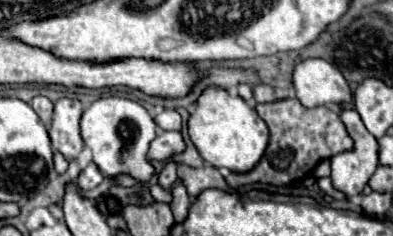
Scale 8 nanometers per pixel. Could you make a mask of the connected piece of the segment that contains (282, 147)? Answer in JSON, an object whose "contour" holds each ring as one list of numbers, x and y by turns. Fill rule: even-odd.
{"contour":[[280,99,272,103,258,103,258,115,266,121,270,129,270,141,266,147,264,157,246,173,226,173,226,181,230,187,238,189,242,185,252,185,256,181,272,183,272,185,286,185,298,179,308,177,314,167,322,159,332,159,334,155,352,147,352,139,348,137,344,123,338,117,338,109,320,105,320,107,304,107,298,99]]}

